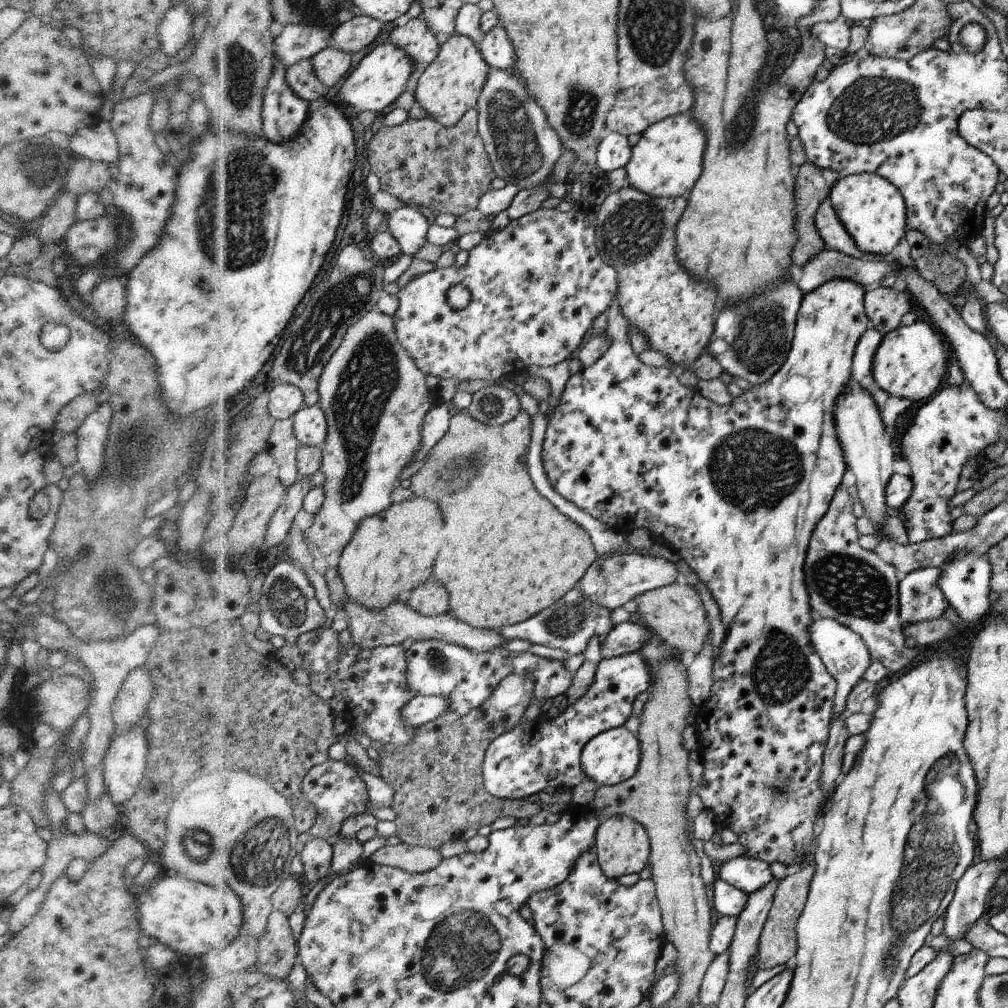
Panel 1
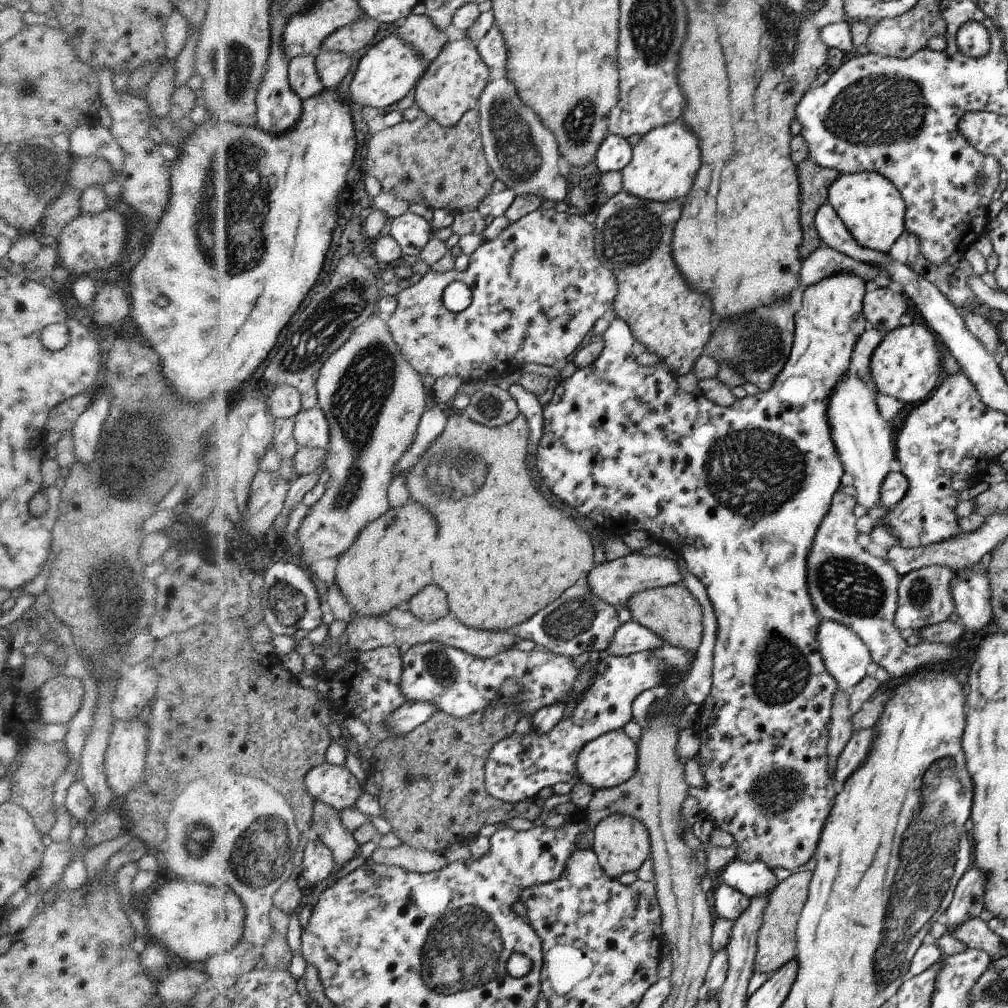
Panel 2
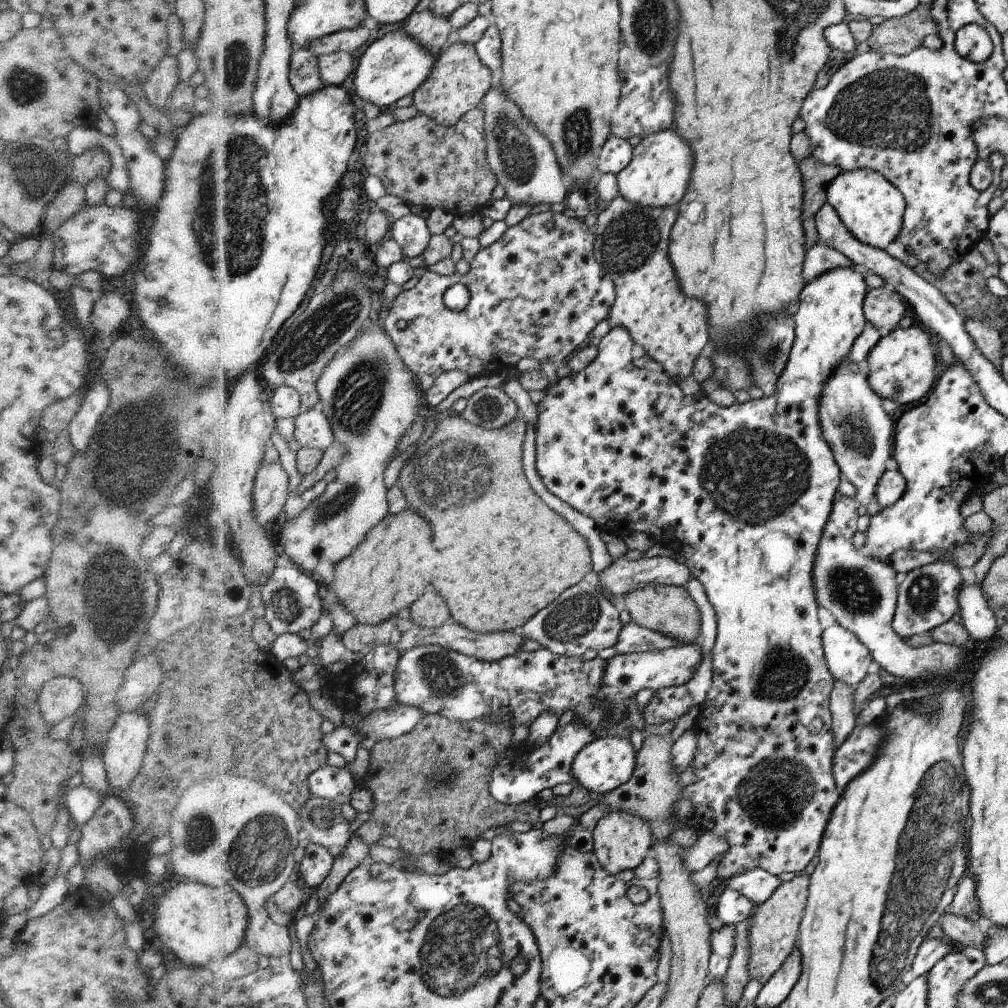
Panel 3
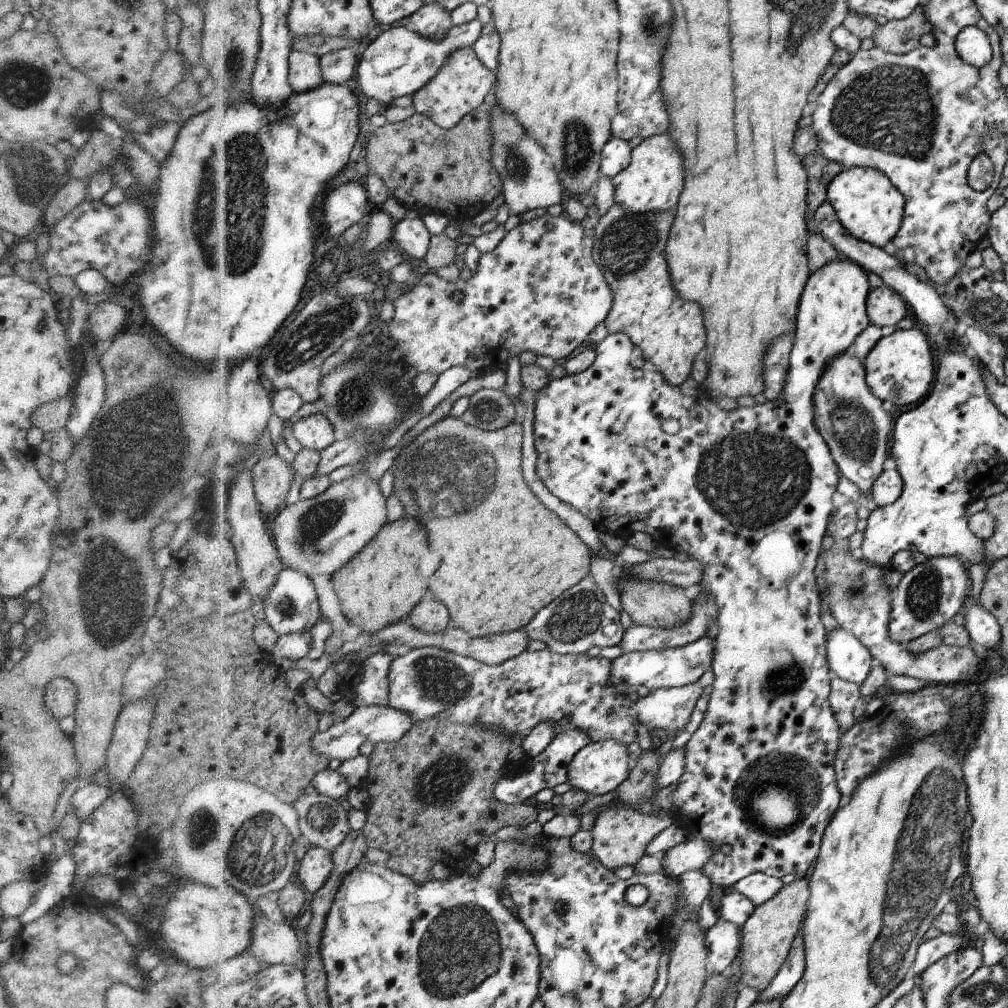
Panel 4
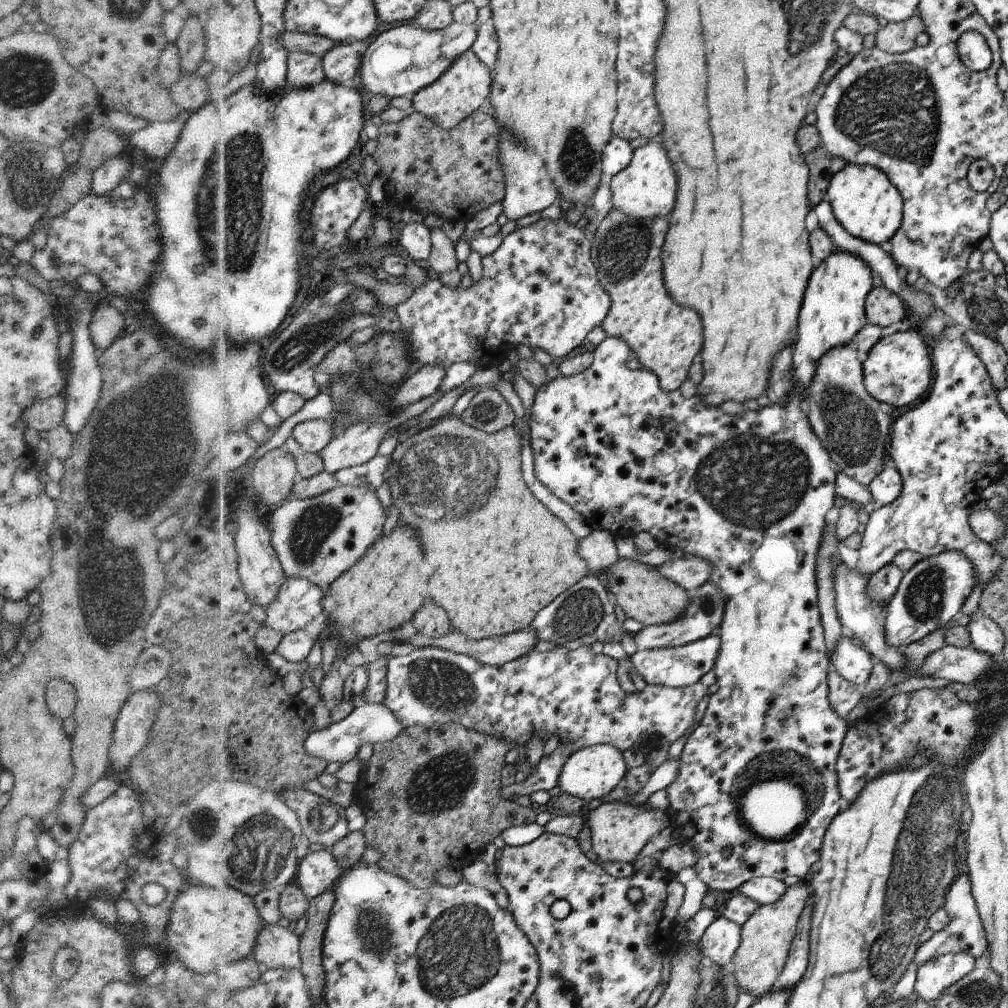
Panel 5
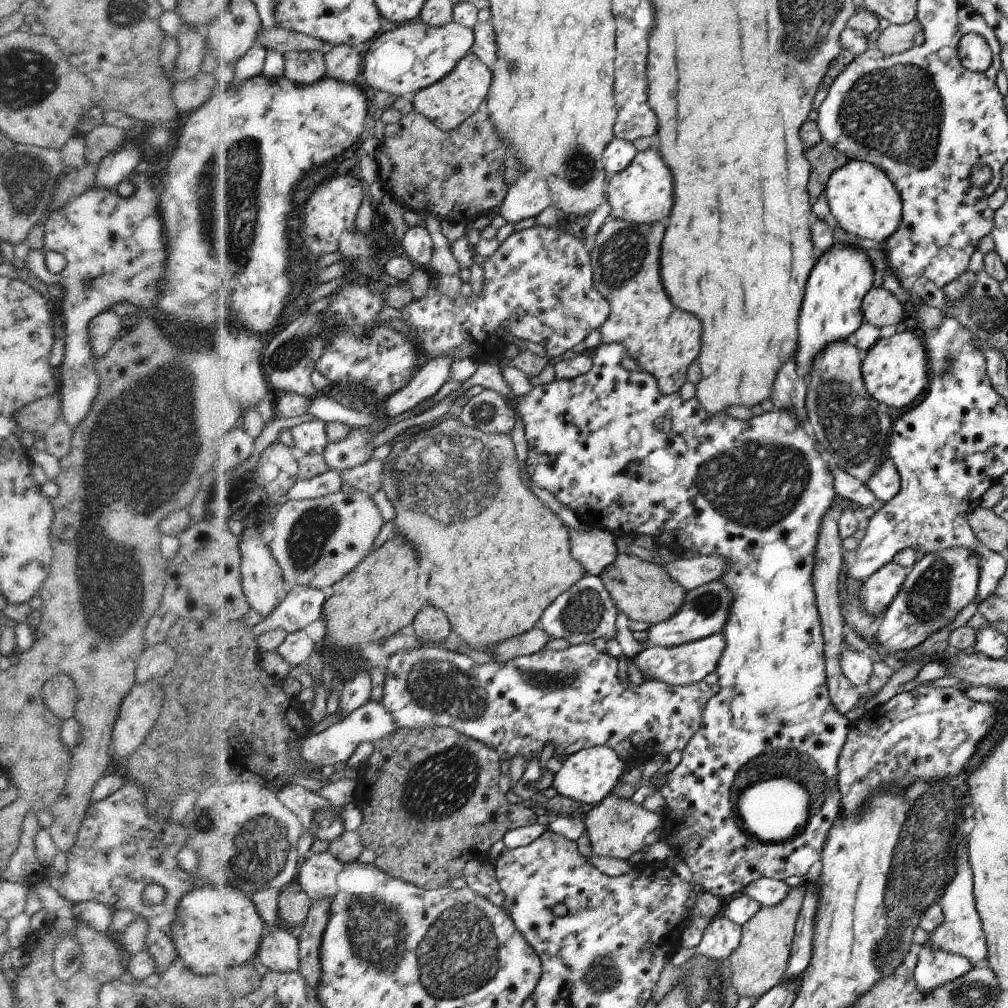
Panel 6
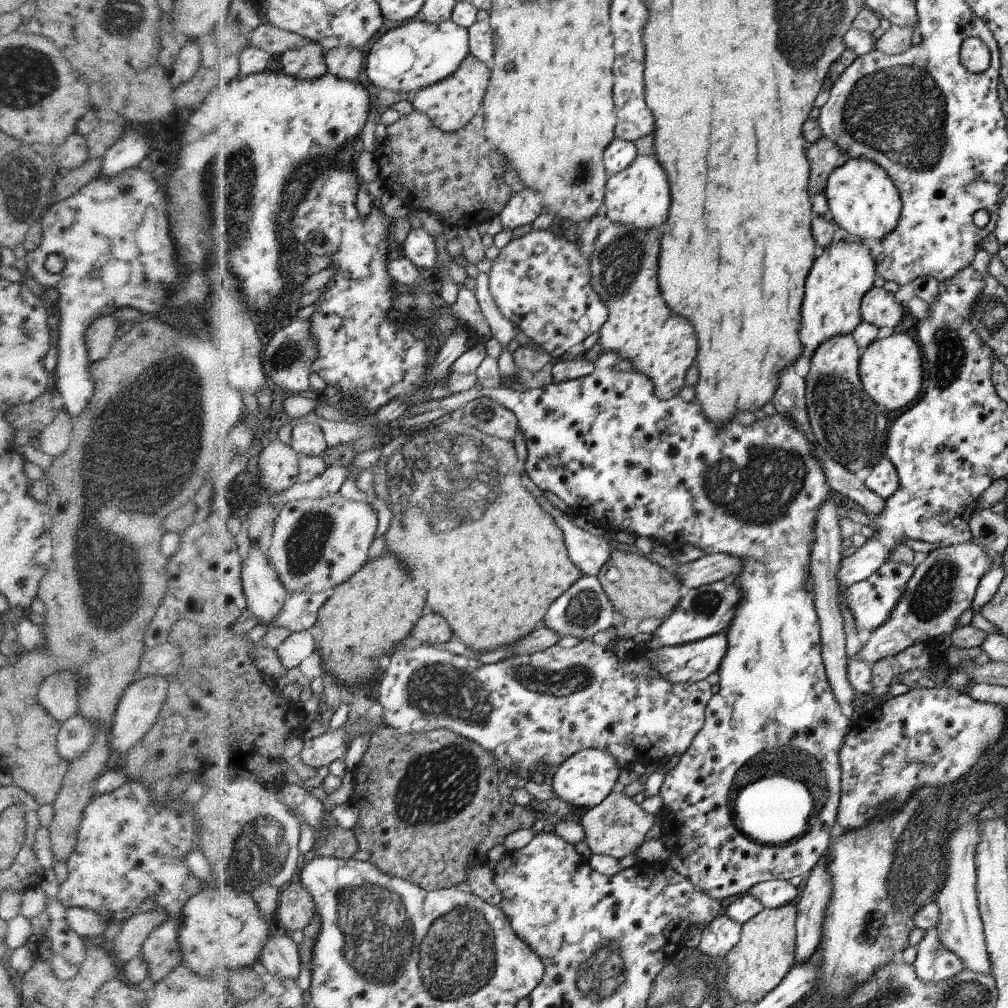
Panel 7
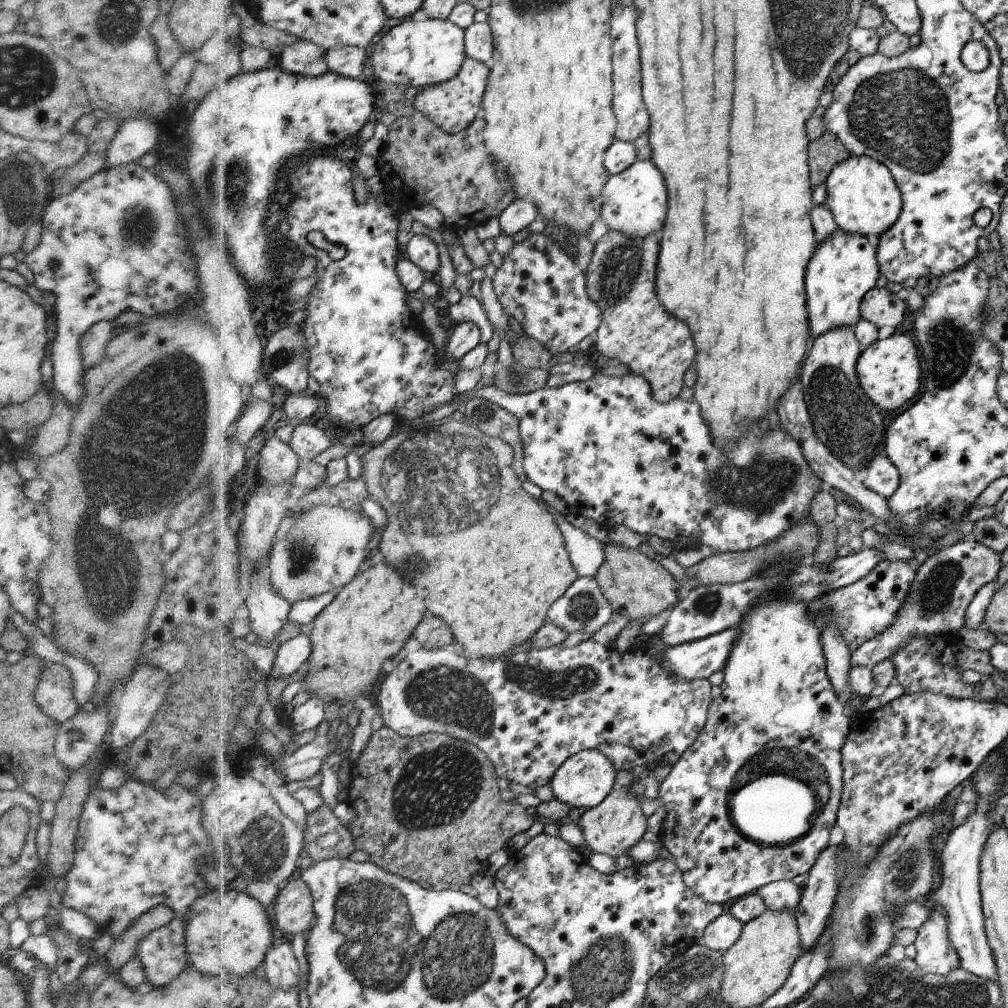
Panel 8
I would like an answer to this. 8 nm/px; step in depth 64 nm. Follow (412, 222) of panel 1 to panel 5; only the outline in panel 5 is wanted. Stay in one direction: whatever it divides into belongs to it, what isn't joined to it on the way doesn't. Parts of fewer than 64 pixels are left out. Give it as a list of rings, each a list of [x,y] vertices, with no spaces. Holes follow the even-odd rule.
[[[427,223],[407,224],[401,233],[397,234],[397,240],[406,249],[412,259],[426,261],[433,253],[433,232]]]

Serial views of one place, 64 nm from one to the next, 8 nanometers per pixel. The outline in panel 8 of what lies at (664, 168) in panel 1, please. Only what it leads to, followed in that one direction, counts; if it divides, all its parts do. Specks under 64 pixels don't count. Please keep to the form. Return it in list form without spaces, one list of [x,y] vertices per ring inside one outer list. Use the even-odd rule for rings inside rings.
[[[636,160],[627,170],[613,175],[603,190],[604,221],[614,231],[625,233],[630,238],[648,236],[654,230],[660,230],[666,218],[666,184],[662,172],[654,166],[652,160]]]

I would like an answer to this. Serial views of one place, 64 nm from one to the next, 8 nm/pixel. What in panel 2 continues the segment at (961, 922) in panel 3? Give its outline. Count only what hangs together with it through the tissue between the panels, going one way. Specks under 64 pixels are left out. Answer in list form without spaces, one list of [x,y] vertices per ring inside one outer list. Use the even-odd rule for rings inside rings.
[[[986,916],[964,922],[956,931],[950,933],[955,939],[966,944],[970,949],[986,951],[991,957],[1003,952],[1003,942],[987,924]]]

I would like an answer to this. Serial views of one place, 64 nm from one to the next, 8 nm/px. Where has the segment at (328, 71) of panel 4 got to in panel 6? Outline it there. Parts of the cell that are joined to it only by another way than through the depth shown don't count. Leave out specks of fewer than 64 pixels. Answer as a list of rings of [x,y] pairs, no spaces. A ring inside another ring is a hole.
[[[350,45],[331,47],[326,55],[328,75],[338,78],[342,82],[356,82],[356,78],[362,74],[362,64],[365,59],[360,52]]]

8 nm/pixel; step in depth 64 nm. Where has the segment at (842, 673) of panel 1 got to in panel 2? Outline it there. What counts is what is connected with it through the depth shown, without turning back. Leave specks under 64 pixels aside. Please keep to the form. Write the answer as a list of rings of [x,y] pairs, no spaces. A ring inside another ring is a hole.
[[[829,620],[818,628],[820,654],[827,670],[835,677],[840,692],[849,692],[864,676],[870,664],[870,648],[867,643],[844,623]]]

